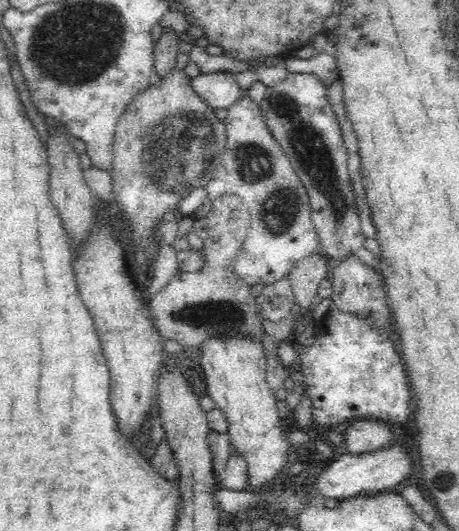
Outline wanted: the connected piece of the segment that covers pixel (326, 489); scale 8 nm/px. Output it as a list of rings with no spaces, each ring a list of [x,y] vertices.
[[[405,442],[394,443],[394,445],[388,445],[388,447],[382,447],[378,451],[372,451],[370,453],[362,454],[340,454],[337,459],[334,458],[328,467],[324,467],[319,475],[315,477],[315,493],[323,495],[324,500],[344,500],[350,497],[356,497],[358,495],[367,495],[370,493],[382,492],[388,487],[398,485],[400,481],[407,479],[408,475],[412,473],[412,460],[410,459],[411,449],[404,447]]]

